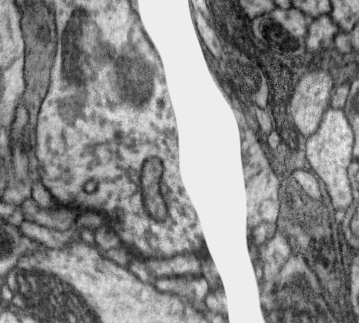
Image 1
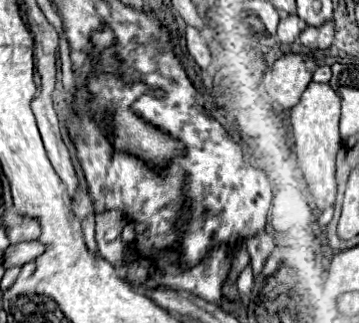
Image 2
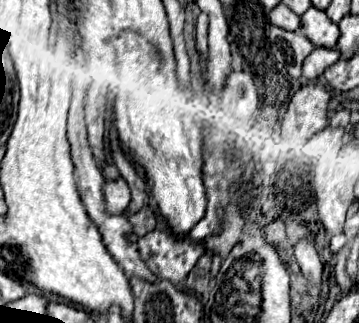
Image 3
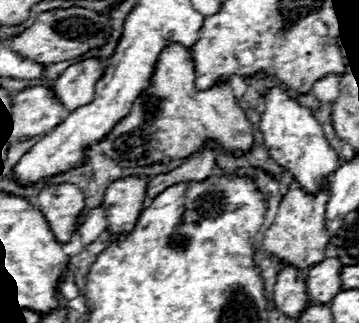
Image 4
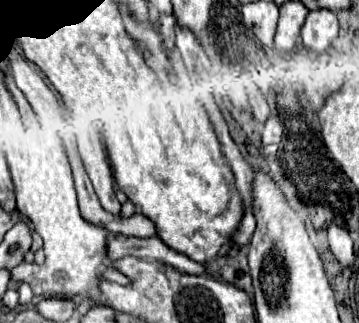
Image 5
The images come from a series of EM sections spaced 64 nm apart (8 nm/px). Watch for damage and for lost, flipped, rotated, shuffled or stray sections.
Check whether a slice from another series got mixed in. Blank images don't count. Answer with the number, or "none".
4

